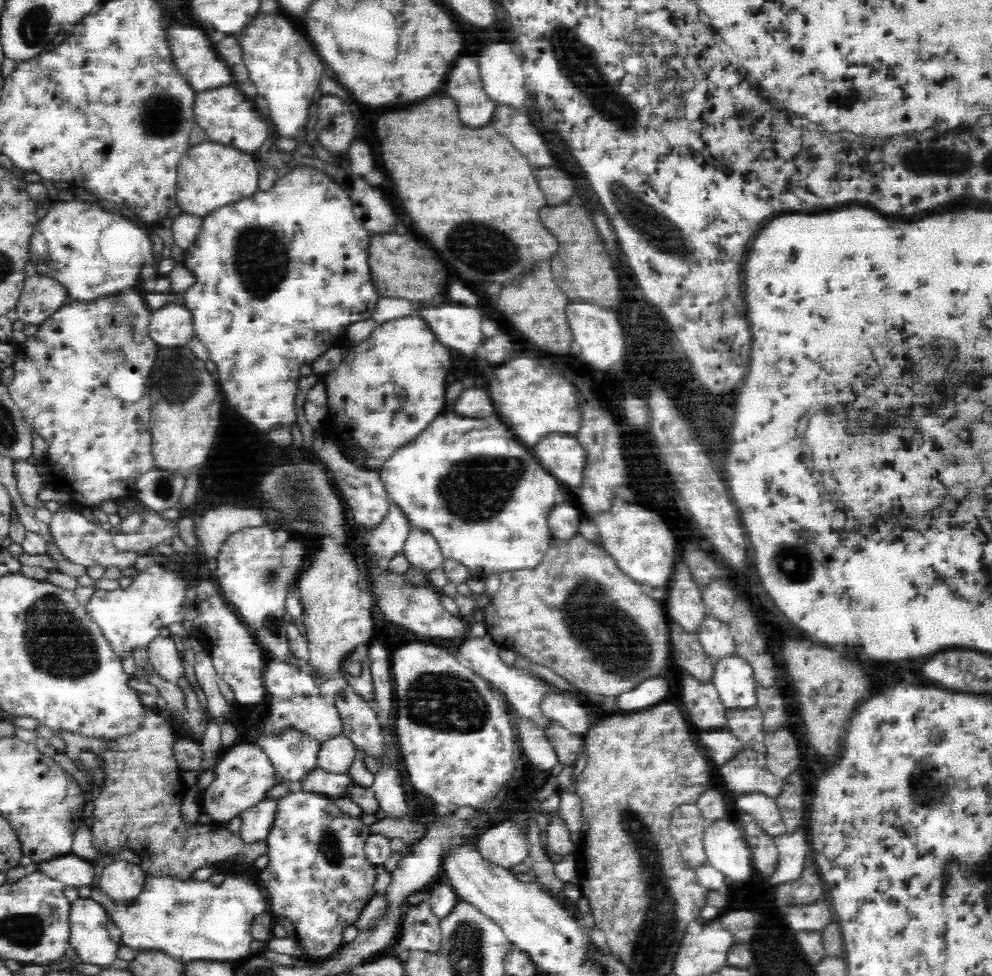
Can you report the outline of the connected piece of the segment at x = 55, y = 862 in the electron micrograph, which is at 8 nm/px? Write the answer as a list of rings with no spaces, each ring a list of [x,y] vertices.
[[[72,854],[42,862],[37,869],[64,883],[66,887],[90,887],[96,876],[93,862]]]

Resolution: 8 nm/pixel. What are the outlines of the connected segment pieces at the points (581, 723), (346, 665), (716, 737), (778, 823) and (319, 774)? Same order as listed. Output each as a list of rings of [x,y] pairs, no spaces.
[[[558,693],[544,696],[542,711],[572,734],[585,734],[590,728],[588,710],[576,698],[560,696]]]
[[[354,650],[340,659],[339,674],[349,682],[356,693],[362,695],[369,703],[372,700],[372,677],[370,659],[366,654]]]
[[[725,728],[717,729],[716,732],[704,732],[704,734],[700,734],[700,742],[702,742],[706,754],[712,758],[712,762],[716,766],[722,766],[730,758],[748,748]]]
[[[752,793],[750,796],[738,798],[736,806],[742,812],[752,815],[756,819],[757,825],[769,837],[780,836],[787,832],[775,799],[762,793]]]
[[[316,767],[308,772],[298,790],[326,794],[336,801],[340,798],[350,798],[349,789],[353,785],[355,783],[349,773],[336,774]]]

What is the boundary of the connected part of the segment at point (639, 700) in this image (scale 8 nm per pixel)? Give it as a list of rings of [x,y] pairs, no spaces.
[[[656,673],[646,676],[636,688],[618,695],[618,704],[620,704],[620,710],[630,713],[634,710],[644,710],[648,706],[662,702],[668,696],[668,692],[670,692],[670,684],[666,676]]]

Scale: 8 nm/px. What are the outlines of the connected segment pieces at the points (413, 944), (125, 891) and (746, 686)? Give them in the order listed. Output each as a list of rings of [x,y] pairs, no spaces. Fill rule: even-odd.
[[[422,900],[408,907],[401,920],[398,939],[386,954],[396,957],[402,949],[435,951],[440,946],[439,918],[432,912],[431,904]]]
[[[112,860],[102,870],[99,888],[114,900],[127,901],[136,898],[142,890],[146,873],[140,864],[126,860]]]
[[[736,655],[714,664],[712,684],[726,710],[748,710],[757,706],[754,669]]]

